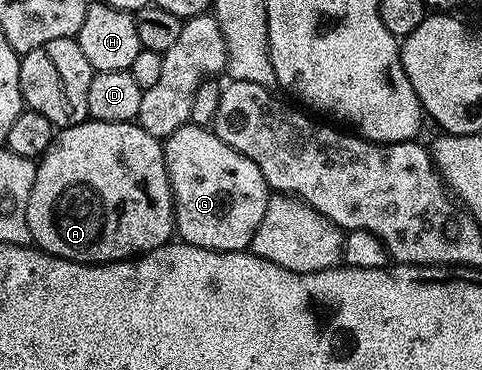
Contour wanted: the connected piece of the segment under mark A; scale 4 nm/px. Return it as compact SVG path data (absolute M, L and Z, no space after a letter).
M89 119L84 123L76 123L70 127L62 127L56 132L51 145L45 154L40 156L35 173L35 185L31 189L31 197L27 201L27 225L29 238L48 255L57 255L61 259L73 259L76 263L92 261L94 263L120 263L132 260L147 251L154 251L170 242L175 235L175 220L173 218L173 188L169 185L169 170L165 167L165 149L162 140L151 137L135 121L128 123L112 123Z

